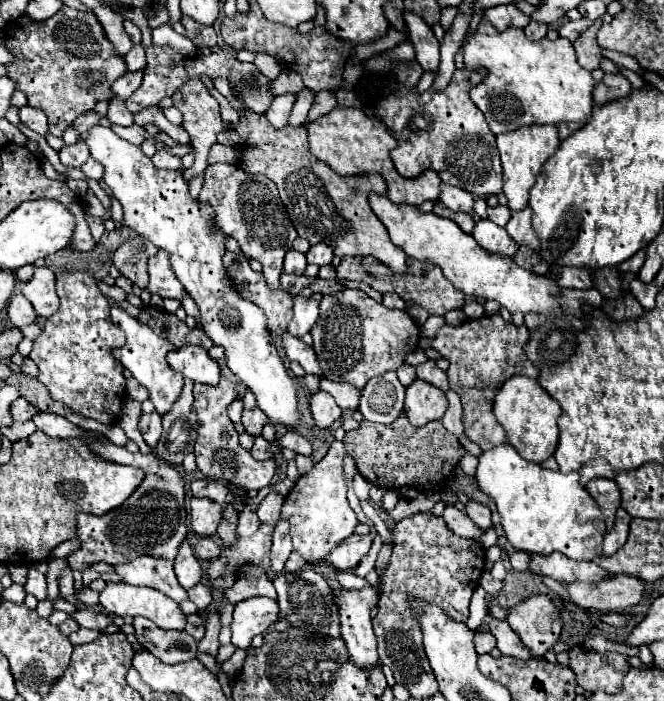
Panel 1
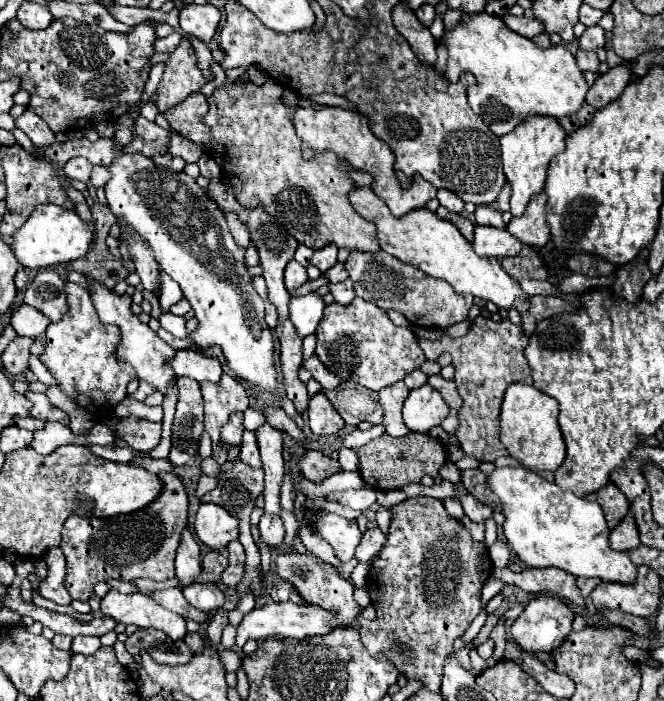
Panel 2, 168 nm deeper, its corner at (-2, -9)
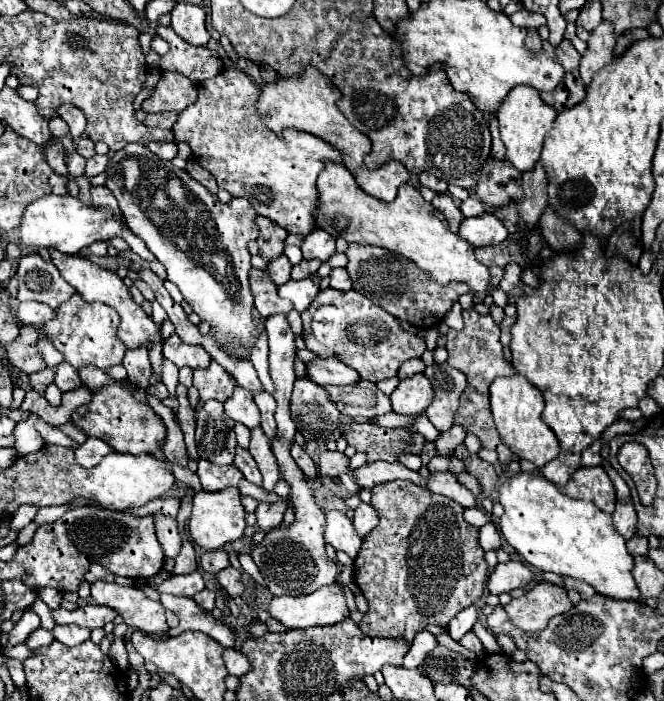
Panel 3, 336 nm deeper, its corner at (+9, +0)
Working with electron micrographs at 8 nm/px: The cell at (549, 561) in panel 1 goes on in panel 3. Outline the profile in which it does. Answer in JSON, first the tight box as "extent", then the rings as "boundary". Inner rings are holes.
{"extent":[487,561,535,595],"boundary":[[[519,561],[499,563],[487,579],[487,591],[501,595],[501,593],[513,591],[517,587],[525,587],[533,579],[535,579],[535,575]]]}

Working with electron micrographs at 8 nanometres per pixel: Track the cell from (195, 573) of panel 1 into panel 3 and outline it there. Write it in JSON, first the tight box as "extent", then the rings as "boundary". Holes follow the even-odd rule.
{"extent":[153,513,181,557],"boundary":[[[153,513],[153,519],[155,519],[155,533],[157,533],[157,539],[165,551],[167,557],[177,557],[179,555],[179,549],[181,549],[181,535],[177,531],[177,523],[175,519],[171,517],[165,517],[161,513]]]}

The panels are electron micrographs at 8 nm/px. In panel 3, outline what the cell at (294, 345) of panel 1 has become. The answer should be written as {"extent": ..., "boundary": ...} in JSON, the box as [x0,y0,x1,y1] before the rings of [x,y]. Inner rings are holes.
{"extent":[307,359,361,385],"boundary":[[[315,359],[307,363],[307,377],[317,385],[355,385],[361,377],[339,359]]]}

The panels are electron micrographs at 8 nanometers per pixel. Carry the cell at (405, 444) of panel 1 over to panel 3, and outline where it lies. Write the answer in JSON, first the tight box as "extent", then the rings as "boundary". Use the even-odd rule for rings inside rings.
{"extent":[345,423,423,463],"boundary":[[[351,423],[345,433],[349,445],[357,451],[367,453],[367,461],[389,461],[395,463],[399,453],[409,451],[421,455],[423,435],[411,433],[407,429],[385,429],[375,423]]]}

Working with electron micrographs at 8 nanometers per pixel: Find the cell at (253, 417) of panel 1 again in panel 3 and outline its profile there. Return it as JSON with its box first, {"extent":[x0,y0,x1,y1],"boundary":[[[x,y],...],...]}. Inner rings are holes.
{"extent":[233,447,261,487],"boundary":[[[237,447],[237,455],[235,455],[233,465],[243,473],[243,477],[245,477],[247,481],[251,481],[253,485],[261,487],[261,473],[259,473],[257,463],[253,461],[253,457],[251,457],[251,453],[249,453],[249,451],[245,451],[245,449]]]}

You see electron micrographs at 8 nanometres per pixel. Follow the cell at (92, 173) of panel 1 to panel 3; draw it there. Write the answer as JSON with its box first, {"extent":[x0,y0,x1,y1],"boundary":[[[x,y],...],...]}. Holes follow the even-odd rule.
{"extent":[85,155,109,177],"boundary":[[[93,155],[91,159],[87,159],[85,175],[87,177],[95,177],[95,175],[103,173],[107,169],[107,163],[109,163],[109,157],[107,155]]]}

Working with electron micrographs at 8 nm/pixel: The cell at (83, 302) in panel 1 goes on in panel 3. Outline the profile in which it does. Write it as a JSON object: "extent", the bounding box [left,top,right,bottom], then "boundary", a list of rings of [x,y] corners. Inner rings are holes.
{"extent":[45,293,127,369],"boundary":[[[75,293],[57,309],[57,317],[53,321],[45,323],[45,335],[53,341],[55,349],[65,355],[65,361],[75,369],[79,369],[81,365],[95,365],[99,369],[119,365],[127,347],[117,337],[117,329],[119,313],[115,309],[101,303],[87,303],[79,293]]]}

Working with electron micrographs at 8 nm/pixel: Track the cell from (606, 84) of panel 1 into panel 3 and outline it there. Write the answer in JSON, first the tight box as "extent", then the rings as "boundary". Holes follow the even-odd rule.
{"extent":[579,21,615,85],"boundary":[[[601,21],[591,31],[591,37],[587,41],[587,51],[581,57],[581,65],[579,65],[581,79],[585,81],[585,85],[589,85],[591,77],[613,59],[613,47],[615,47],[613,23]]]}

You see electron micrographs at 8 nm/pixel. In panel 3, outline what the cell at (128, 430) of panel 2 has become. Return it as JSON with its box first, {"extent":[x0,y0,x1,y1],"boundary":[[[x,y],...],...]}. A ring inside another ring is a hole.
{"extent":[71,381,165,453],"boundary":[[[115,381],[91,391],[91,401],[87,405],[81,405],[73,411],[71,421],[85,431],[89,437],[103,439],[113,451],[117,453],[155,453],[157,447],[163,443],[165,437],[165,425],[161,417],[147,405],[133,397],[137,387],[131,381]]]}

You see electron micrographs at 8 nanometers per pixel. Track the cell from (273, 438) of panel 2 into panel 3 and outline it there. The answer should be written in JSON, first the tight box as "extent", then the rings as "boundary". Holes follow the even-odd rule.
{"extent":[225,385,259,429],"boundary":[[[239,385],[233,389],[233,395],[225,401],[225,413],[233,421],[243,423],[249,429],[259,425],[259,409],[257,409],[257,405],[253,401],[253,393],[239,387]]]}

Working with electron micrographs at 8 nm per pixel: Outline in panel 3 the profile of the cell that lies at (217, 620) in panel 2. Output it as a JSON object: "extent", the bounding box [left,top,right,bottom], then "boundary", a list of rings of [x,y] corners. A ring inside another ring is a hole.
{"extent":[193,589,215,611],"boundary":[[[203,589],[203,591],[199,591],[199,593],[193,595],[193,601],[195,601],[201,609],[211,611],[211,609],[215,607],[215,591],[211,591],[211,589]]]}

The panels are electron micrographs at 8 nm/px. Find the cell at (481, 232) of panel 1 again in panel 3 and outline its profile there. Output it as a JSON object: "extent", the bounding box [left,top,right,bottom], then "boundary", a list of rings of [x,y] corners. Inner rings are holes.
{"extent":[459,213,507,247],"boundary":[[[483,213],[479,217],[467,217],[461,223],[459,235],[469,241],[473,247],[497,245],[507,239],[507,229],[503,221],[493,213]]]}

